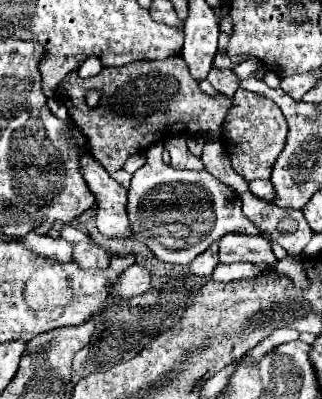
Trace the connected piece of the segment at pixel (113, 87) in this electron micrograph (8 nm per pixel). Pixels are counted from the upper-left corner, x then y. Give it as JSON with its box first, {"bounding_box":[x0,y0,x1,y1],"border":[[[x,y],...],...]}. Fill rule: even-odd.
{"bounding_box":[57,56,233,174],"border":[[[181,56],[131,62],[121,68],[105,68],[101,74],[87,80],[81,80],[77,72],[69,72],[59,84],[57,96],[67,106],[71,120],[89,136],[89,150],[93,158],[97,158],[109,174],[121,170],[131,154],[147,150],[151,144],[173,134],[195,136],[211,132],[221,138],[223,122],[233,102],[225,94],[209,96],[199,90],[199,82],[189,74]],[[89,88],[103,90],[99,108],[89,108],[85,104],[85,92]]]}

